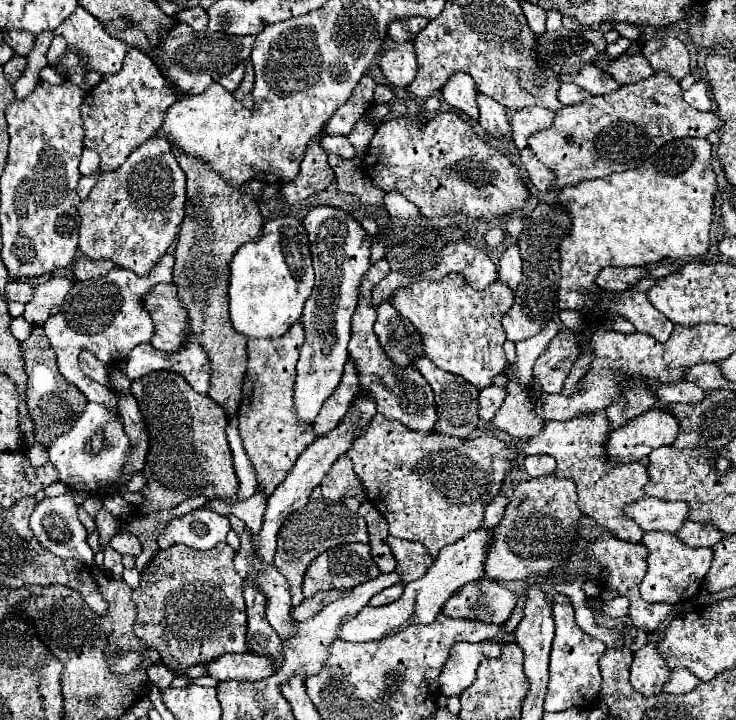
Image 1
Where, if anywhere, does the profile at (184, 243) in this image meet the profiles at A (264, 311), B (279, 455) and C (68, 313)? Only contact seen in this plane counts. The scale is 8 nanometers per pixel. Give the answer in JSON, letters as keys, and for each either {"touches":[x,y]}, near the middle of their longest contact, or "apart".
{"A":{"touches":[228,284]},"B":{"touches":[244,377]},"C":{"touches":[172,268]}}

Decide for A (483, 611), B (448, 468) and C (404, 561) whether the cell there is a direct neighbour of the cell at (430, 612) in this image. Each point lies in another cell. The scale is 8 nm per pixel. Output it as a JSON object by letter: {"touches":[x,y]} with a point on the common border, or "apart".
{"A":{"touches":[459,590]},"B":{"touches":[455,542]},"C":{"touches":[422,575]}}

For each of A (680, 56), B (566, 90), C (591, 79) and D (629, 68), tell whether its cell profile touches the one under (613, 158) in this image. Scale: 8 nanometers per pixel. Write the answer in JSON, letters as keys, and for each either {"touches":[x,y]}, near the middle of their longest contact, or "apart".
{"A":{"touches":[669,75]},"B":{"touches":[577,103]},"C":{"touches":[606,93]},"D":{"touches":[638,81]}}

